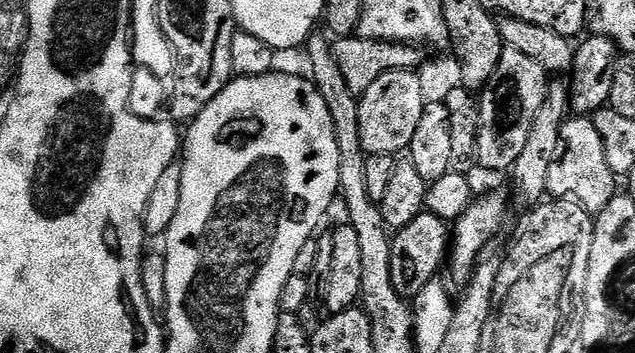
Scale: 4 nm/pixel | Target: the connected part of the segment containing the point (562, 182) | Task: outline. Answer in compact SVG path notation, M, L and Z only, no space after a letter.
M571 115L561 127L563 154L549 171L547 193L556 201L568 201L592 215L599 214L617 196L615 172L605 163L605 143L597 135L594 120L587 115Z

